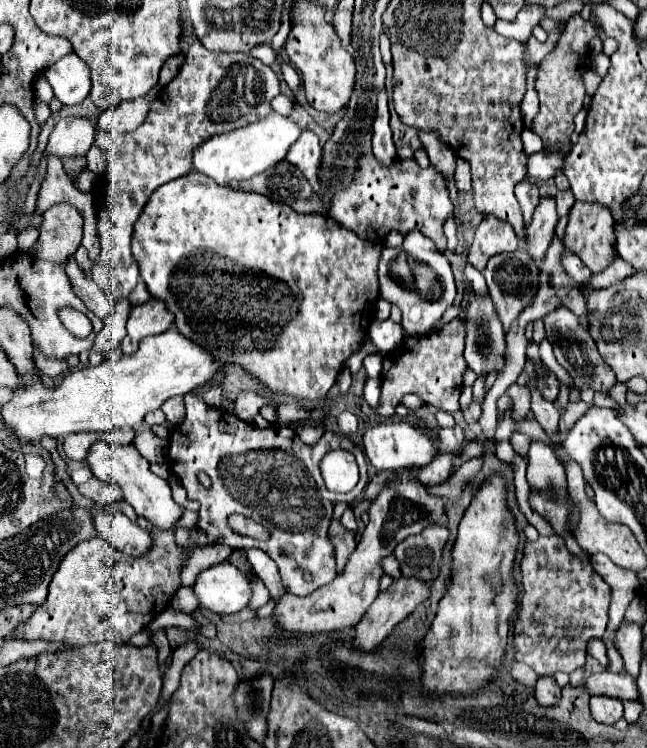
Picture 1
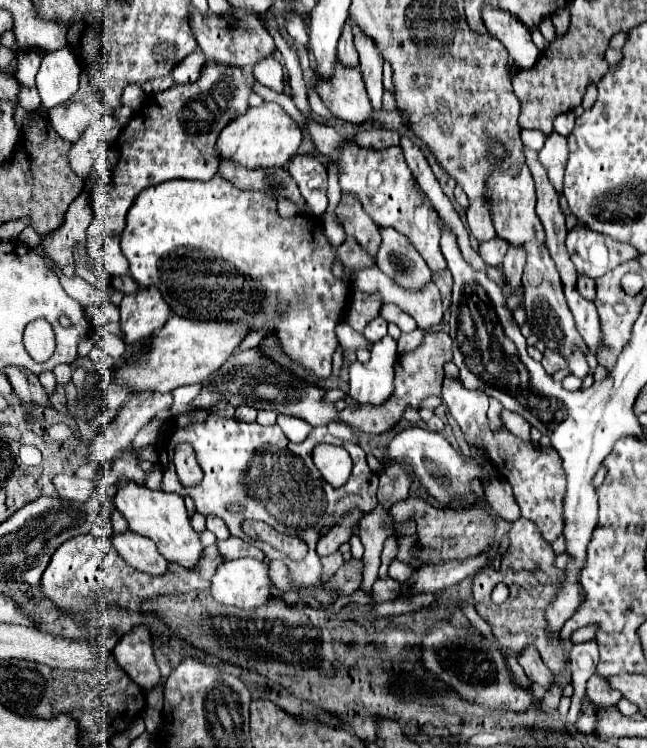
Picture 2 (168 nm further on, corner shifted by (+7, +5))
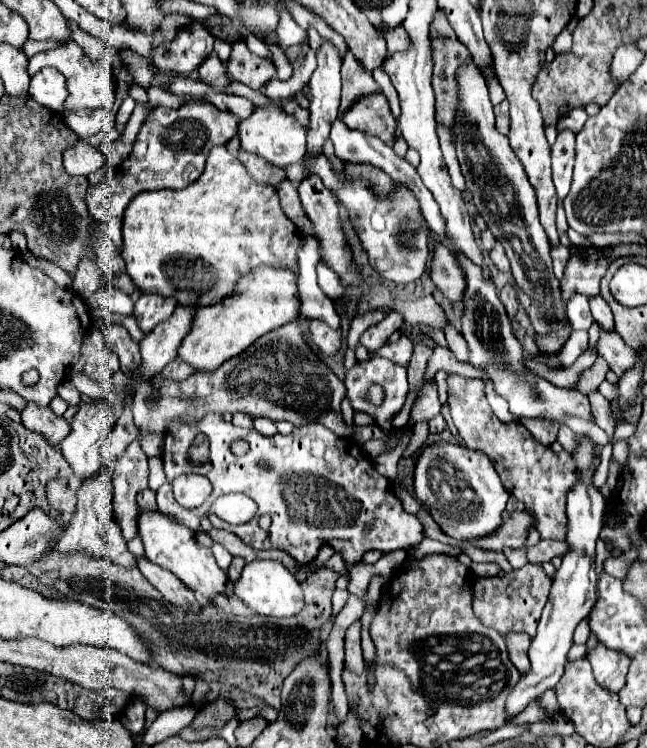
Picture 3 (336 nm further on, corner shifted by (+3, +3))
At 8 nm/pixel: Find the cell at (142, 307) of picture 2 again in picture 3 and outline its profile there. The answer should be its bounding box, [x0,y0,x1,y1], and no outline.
[135,294,177,332]

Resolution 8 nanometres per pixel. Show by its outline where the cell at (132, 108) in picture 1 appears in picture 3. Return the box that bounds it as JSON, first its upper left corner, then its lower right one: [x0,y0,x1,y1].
[63,140,105,176]

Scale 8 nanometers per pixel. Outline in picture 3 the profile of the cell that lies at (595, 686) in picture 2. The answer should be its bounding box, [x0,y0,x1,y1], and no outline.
[587,642,631,692]

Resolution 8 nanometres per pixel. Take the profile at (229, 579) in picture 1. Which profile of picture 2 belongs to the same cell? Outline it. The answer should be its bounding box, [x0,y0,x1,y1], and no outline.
[211,558,269,608]

